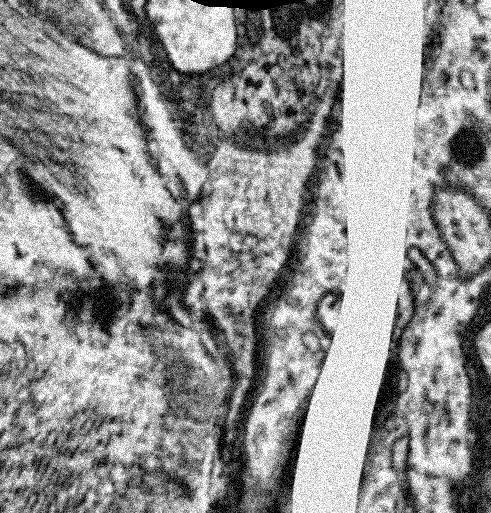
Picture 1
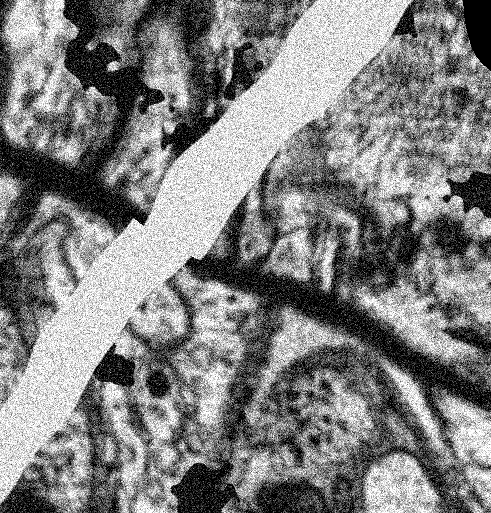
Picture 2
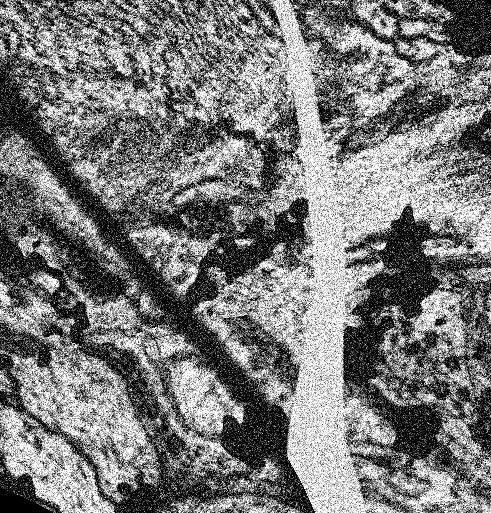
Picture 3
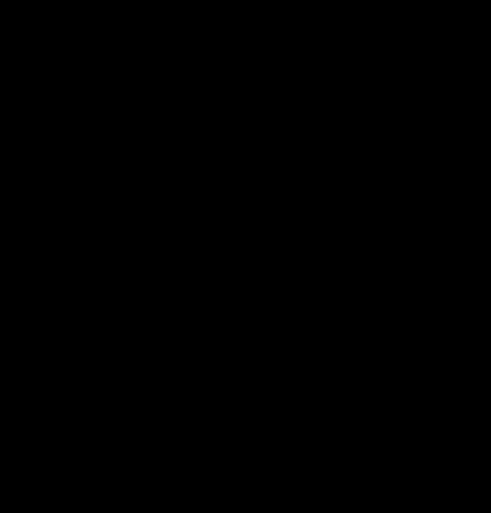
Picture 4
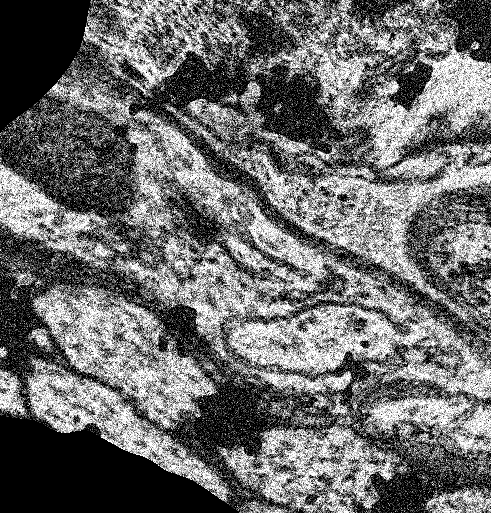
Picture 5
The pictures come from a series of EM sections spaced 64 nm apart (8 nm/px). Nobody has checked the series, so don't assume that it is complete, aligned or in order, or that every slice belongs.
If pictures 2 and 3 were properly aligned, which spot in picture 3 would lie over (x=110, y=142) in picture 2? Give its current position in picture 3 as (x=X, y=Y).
(x=69, y=250)

